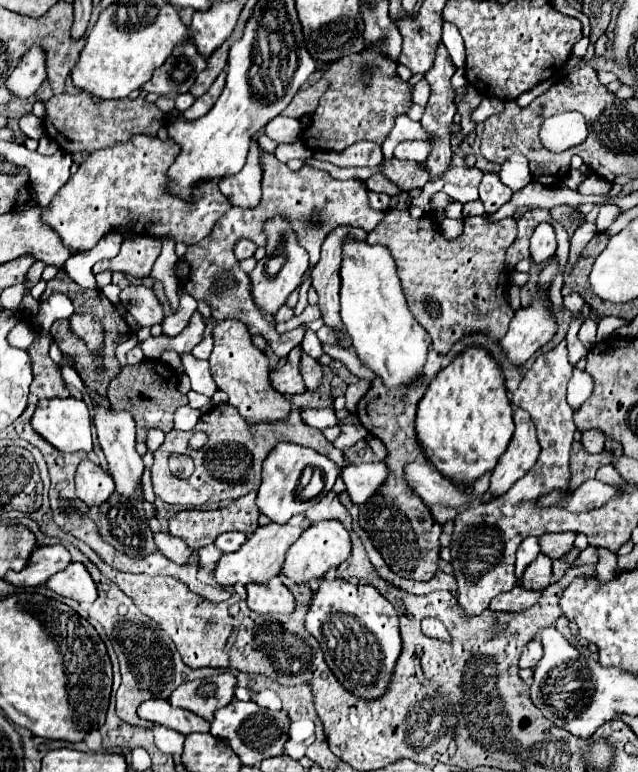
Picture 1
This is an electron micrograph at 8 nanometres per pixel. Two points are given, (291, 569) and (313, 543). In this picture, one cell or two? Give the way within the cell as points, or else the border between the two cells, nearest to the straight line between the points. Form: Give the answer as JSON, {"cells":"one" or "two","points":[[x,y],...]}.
{"cells":"one","points":[[302,556]]}

